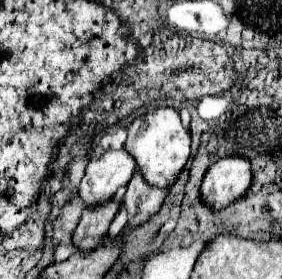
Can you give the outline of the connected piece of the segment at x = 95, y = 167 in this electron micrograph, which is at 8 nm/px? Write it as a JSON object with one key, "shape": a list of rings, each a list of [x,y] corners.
{"shape":[[[106,149],[98,161],[88,163],[78,193],[88,207],[98,207],[110,201],[120,187],[128,185],[134,171],[136,163],[126,149],[122,151]]]}

